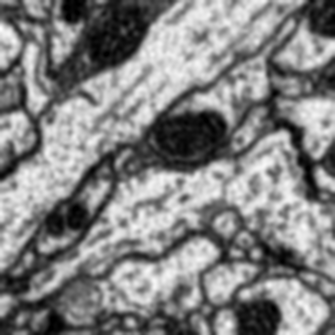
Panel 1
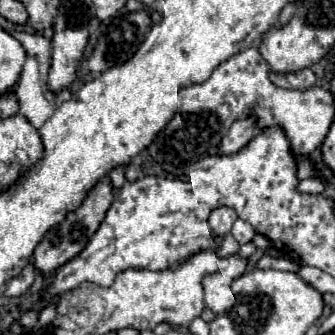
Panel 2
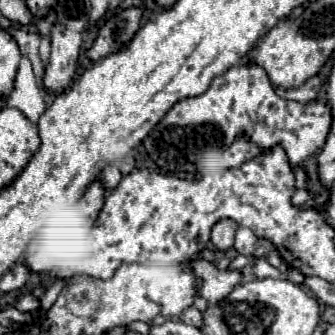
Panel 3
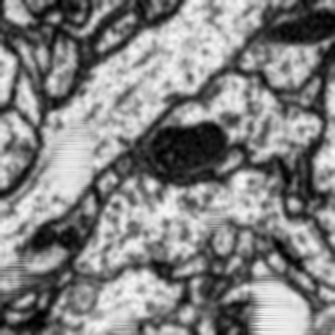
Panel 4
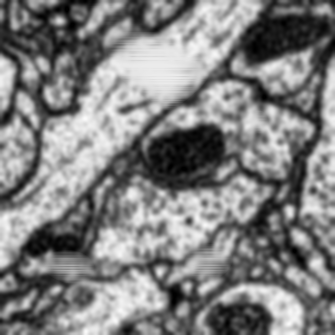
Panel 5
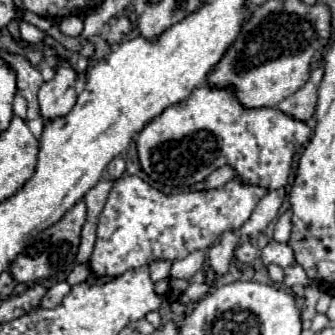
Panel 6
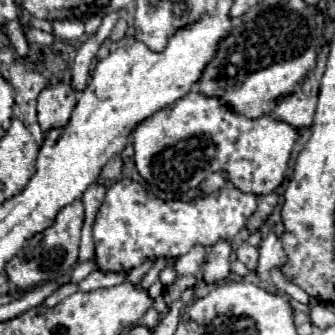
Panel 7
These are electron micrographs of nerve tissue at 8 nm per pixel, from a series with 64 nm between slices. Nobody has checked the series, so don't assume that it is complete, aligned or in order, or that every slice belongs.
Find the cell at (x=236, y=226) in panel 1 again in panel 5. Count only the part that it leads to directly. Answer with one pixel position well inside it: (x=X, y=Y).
(x=223, y=248)

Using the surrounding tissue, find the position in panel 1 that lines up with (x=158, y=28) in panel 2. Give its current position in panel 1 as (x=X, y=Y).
(x=155, y=20)

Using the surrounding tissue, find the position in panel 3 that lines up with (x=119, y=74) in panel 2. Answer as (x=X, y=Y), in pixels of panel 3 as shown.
(x=116, y=66)

